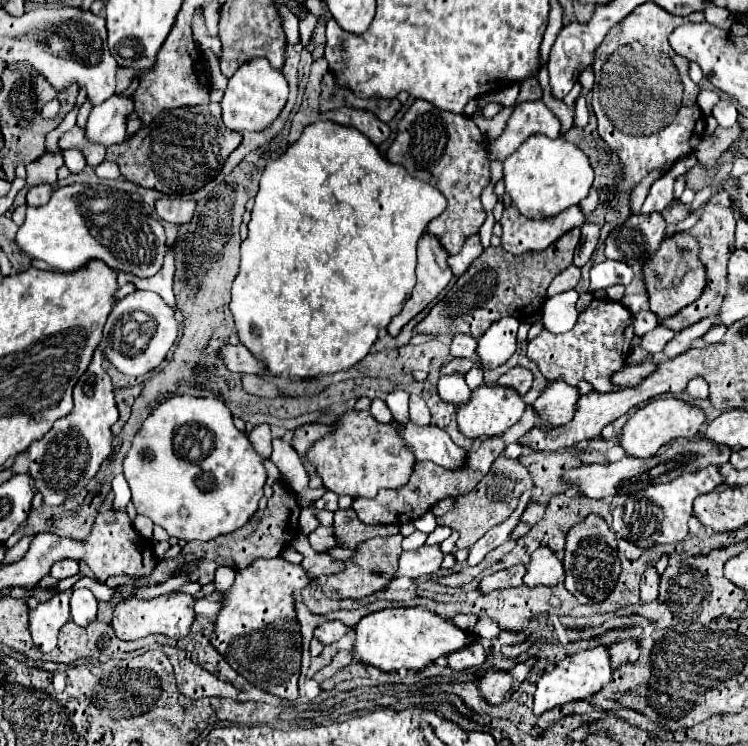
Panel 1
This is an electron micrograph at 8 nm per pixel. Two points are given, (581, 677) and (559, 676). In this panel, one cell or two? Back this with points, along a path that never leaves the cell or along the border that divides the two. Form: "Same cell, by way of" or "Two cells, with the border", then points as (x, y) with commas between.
Same cell, by way of (570, 676)

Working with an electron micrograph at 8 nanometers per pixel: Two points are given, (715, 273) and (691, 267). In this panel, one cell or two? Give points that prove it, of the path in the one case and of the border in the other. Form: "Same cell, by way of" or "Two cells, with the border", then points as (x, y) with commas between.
Two cells, with the border (659, 320), (676, 315), (686, 305), (696, 301), (702, 295), (703, 288), (706, 286), (705, 267), (698, 259), (698, 240), (692, 237), (689, 232)

